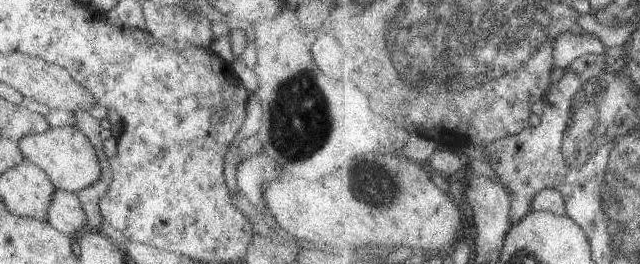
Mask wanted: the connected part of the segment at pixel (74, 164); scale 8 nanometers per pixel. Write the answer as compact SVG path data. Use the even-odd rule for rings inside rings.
M49 126L42 133L20 137L18 149L23 159L42 169L56 190L76 192L90 187L100 175L98 158L90 140L75 126Z

